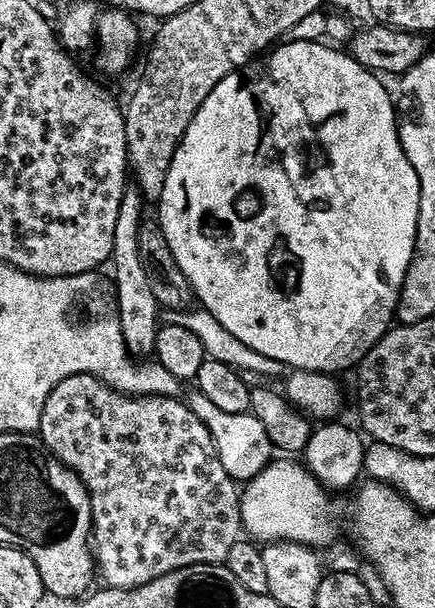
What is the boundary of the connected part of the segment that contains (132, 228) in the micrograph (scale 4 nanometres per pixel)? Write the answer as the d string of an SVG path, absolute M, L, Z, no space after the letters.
M135 186L126 187L123 200L120 201L119 215L115 224L111 267L115 274L117 288L117 307L115 313L120 321L120 332L130 355L135 358L147 358L153 354L155 336L159 329L159 307L155 294L147 283L147 274L139 260L138 232L141 229L143 215L141 212L145 199Z

